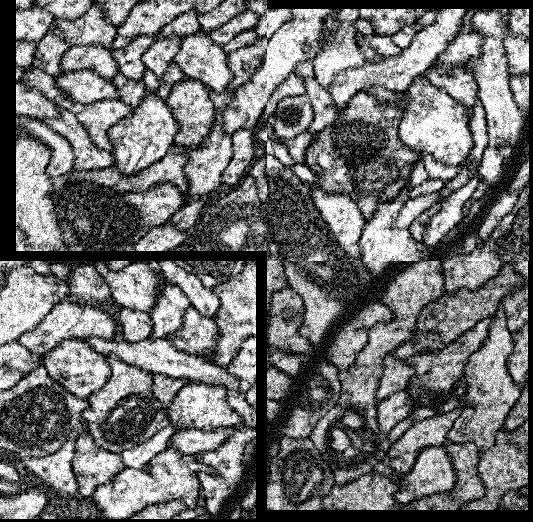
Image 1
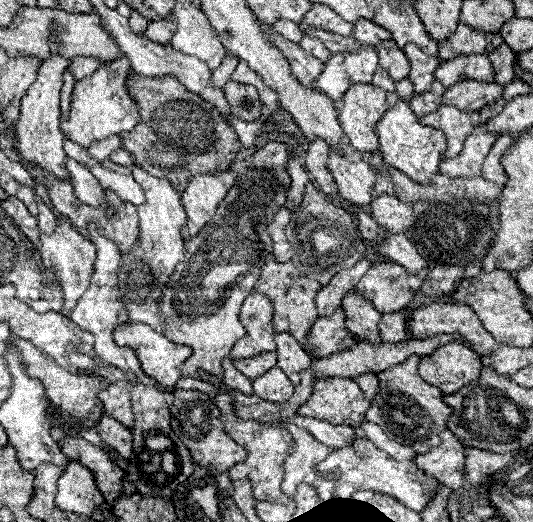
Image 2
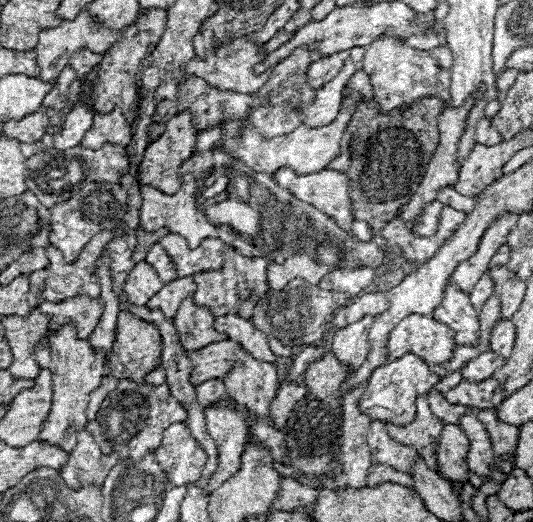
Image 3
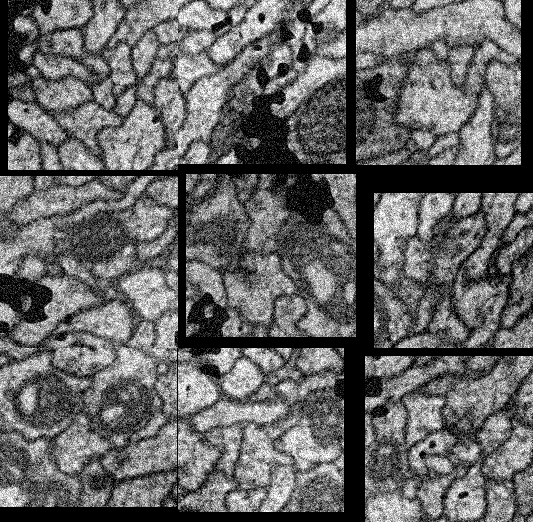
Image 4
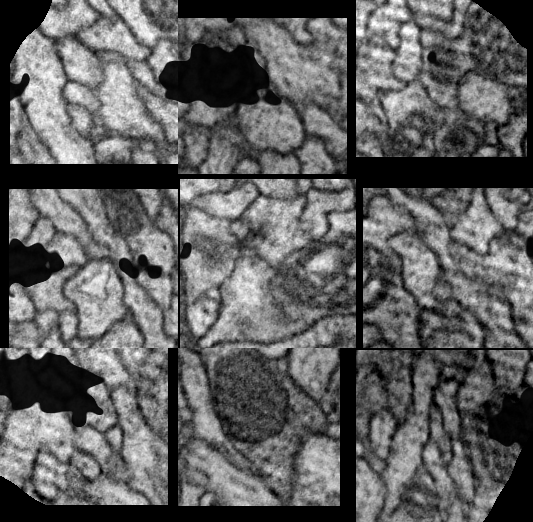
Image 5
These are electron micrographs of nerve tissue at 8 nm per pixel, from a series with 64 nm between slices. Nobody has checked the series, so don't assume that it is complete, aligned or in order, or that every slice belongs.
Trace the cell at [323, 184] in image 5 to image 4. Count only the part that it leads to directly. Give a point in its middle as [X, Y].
[266, 359]

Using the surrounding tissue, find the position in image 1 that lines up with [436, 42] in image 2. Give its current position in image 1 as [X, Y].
[116, 34]

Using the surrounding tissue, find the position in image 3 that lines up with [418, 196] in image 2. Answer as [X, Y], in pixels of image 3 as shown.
[347, 405]

